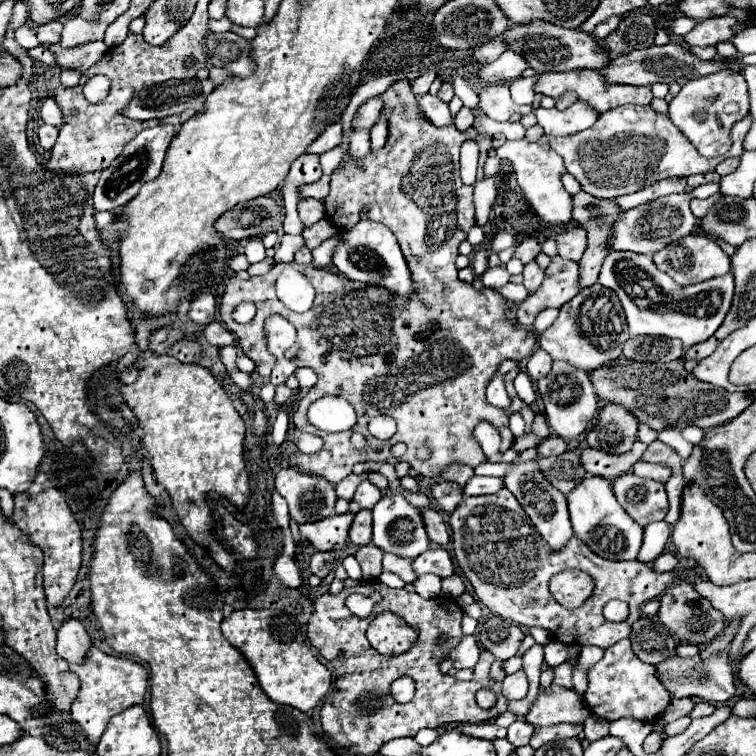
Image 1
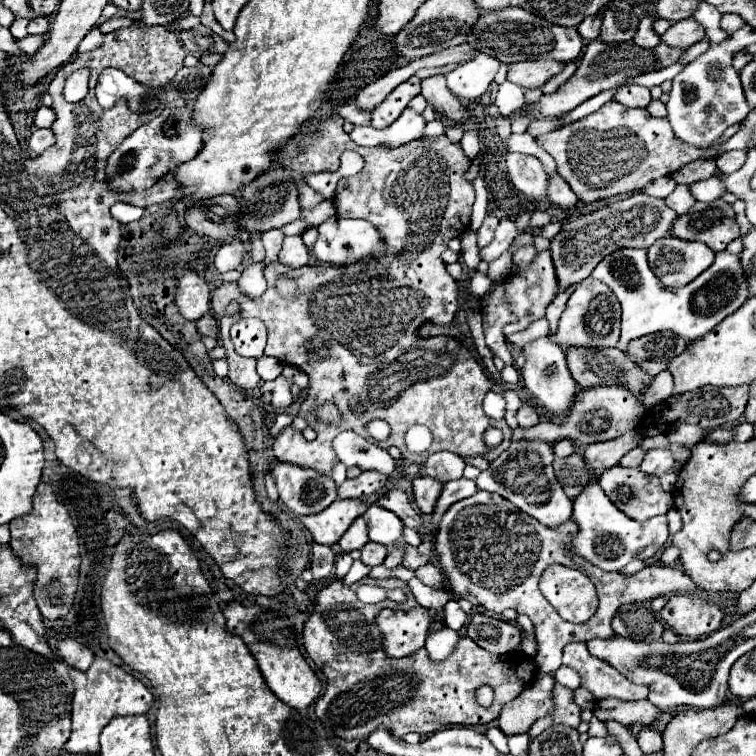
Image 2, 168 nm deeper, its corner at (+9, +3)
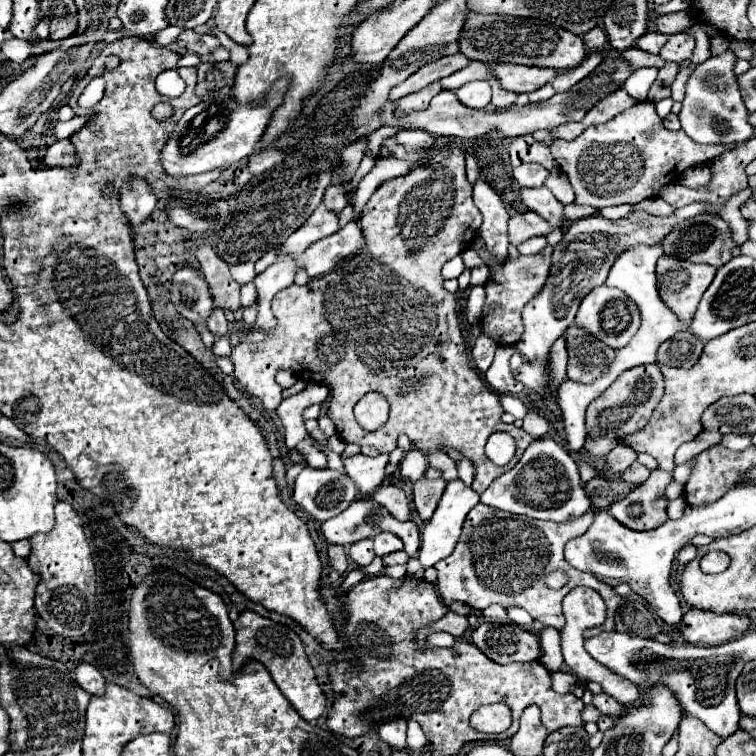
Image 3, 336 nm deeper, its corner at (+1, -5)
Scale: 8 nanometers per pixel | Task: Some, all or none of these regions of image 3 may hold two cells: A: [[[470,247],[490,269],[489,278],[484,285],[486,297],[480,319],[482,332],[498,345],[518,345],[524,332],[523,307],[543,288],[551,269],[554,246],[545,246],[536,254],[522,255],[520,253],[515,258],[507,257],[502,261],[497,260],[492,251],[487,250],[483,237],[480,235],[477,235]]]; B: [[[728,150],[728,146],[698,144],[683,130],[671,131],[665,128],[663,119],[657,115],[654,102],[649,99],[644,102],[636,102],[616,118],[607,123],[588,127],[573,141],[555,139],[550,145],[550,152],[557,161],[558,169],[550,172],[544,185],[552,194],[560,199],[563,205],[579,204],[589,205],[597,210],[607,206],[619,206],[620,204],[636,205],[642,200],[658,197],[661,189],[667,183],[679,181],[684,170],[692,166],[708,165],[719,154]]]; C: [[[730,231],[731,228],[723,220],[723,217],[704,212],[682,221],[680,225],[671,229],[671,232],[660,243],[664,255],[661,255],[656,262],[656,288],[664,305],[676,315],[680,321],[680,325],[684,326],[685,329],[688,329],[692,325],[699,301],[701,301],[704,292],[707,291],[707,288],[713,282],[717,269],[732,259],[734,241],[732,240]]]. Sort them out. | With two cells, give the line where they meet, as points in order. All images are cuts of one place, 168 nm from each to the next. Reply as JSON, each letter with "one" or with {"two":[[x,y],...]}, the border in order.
{"A":"one","B":{"two":[[558,168],[567,176],[573,188],[575,194],[574,202]]},"C":{"two":[[664,255],[668,254],[679,259],[697,263],[707,263],[718,268]]}}

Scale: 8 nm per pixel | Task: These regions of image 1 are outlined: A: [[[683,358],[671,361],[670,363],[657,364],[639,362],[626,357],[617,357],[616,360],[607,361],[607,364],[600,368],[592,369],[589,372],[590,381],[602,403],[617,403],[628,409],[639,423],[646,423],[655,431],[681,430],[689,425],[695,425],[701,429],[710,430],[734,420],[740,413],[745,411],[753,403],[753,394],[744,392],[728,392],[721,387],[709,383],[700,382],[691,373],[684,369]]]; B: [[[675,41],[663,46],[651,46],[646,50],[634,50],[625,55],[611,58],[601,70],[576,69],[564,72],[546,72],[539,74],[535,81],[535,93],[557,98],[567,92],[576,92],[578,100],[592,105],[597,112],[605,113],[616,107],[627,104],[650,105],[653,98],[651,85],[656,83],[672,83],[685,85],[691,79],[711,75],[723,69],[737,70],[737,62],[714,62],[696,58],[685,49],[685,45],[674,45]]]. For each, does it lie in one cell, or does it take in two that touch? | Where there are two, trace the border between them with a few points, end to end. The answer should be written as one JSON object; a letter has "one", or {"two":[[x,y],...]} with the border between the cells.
{"A":"one","B":{"two":[[599,70],[599,74],[607,85],[631,84],[650,86]]}}

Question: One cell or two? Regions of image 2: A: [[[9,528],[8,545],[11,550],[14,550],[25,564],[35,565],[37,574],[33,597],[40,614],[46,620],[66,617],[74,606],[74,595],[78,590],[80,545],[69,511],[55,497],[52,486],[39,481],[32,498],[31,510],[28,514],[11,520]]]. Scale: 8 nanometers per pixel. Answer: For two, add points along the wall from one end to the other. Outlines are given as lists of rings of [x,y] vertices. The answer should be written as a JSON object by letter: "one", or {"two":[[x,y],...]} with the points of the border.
{"A":"one"}

